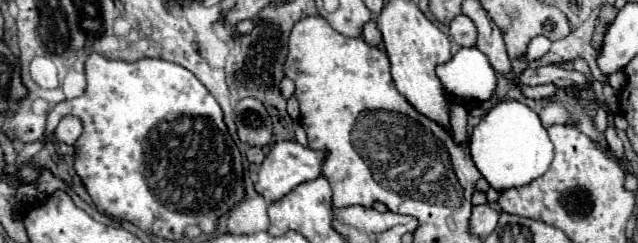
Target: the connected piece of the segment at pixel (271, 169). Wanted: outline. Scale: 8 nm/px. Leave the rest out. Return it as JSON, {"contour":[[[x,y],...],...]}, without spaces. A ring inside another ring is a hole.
{"contour":[[[276,142],[272,146],[270,154],[260,164],[258,180],[254,184],[254,190],[266,200],[266,204],[278,202],[286,194],[290,194],[298,184],[318,178],[322,160],[324,160],[324,152],[316,152],[316,150],[310,150],[310,148],[304,148],[298,142]]]}

